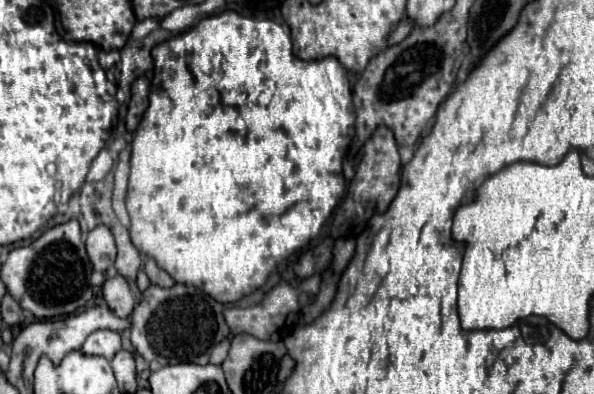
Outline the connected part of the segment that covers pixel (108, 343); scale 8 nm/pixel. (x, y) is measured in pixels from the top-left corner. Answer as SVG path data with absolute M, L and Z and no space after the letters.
M96 330L86 338L86 342L82 346L82 352L92 354L92 356L104 356L104 358L112 360L114 354L120 348L122 348L122 340L120 340L118 332L114 332L114 330Z

